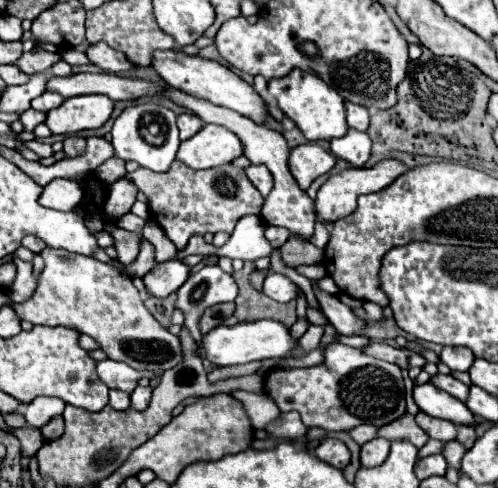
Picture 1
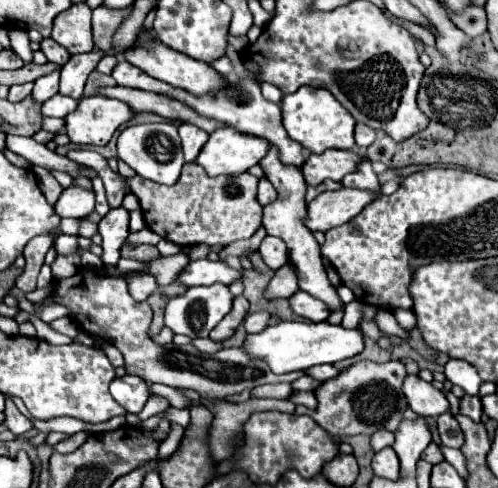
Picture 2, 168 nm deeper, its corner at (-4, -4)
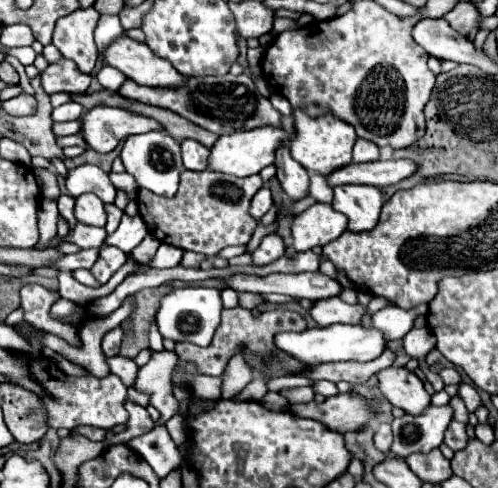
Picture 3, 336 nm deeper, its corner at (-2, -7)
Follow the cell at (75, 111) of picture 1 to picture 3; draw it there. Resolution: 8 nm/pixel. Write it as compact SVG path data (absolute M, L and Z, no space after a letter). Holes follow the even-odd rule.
M94 107L90 109L82 119L82 137L88 143L90 149L98 153L110 153L120 139L126 139L128 135L134 133L148 133L148 131L158 131L162 129L160 123L154 119L136 115L126 109L118 107Z

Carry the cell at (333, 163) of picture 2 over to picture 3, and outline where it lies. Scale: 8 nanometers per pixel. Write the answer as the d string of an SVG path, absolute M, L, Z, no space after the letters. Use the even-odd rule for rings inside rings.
M378 159L378 163L348 163L348 167L342 167L342 171L334 171L334 175L326 175L326 181L332 183L332 187L346 183L386 187L410 177L414 171L416 165L410 163L408 159L402 161Z

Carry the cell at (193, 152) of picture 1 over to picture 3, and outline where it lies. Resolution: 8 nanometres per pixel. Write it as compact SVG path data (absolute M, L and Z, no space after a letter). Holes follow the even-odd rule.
M258 127L252 131L236 131L230 135L218 137L214 147L210 149L208 169L218 173L228 173L234 177L248 177L254 173L260 173L264 167L274 163L274 151L282 141L288 141L292 131L276 129L276 127Z

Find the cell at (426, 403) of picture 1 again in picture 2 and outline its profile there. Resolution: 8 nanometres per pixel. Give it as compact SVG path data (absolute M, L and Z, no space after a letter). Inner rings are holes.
M408 374L402 384L402 392L410 404L410 408L418 416L440 416L450 410L446 396L436 390L430 382L424 382L420 376Z

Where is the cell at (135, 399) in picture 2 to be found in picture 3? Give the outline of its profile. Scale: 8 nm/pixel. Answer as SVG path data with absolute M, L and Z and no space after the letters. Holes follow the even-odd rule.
M126 399L126 401L124 401L124 407L126 407L126 411L130 413L130 419L128 419L126 423L126 429L113 436L110 446L126 444L134 437L140 436L142 433L146 433L146 431L150 431L150 429L154 427L148 411L146 411L142 405Z

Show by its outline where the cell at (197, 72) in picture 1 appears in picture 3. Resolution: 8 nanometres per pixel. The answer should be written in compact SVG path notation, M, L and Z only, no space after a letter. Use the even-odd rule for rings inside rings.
M126 35L118 37L106 51L104 63L120 69L128 79L148 87L182 87L186 75L178 75L172 63L158 59L144 43L138 43Z

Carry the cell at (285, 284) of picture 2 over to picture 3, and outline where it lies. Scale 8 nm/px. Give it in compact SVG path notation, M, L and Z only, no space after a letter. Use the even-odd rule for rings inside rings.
M240 293L240 305L246 307L246 309L254 309L258 305L264 303L264 297L262 295L252 295L252 293Z

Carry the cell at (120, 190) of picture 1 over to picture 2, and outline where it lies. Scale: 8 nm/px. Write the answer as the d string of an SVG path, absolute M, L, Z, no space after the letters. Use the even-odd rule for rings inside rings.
M114 208L110 210L98 224L98 232L102 234L102 262L106 266L116 266L120 260L120 250L128 238L128 210Z

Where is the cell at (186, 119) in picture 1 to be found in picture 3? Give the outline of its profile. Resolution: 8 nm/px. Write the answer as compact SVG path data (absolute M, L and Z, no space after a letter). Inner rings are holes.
M184 139L182 141L182 159L184 167L190 171L204 171L208 165L208 153L210 149L204 147L202 143L194 139Z

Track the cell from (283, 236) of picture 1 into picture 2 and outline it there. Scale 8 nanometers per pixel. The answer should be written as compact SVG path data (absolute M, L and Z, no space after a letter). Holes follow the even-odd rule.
M266 236L262 240L262 246L260 246L260 256L264 260L264 264L272 270L278 270L282 268L284 264L288 264L288 250L286 250L286 244L284 240L276 238L276 236Z

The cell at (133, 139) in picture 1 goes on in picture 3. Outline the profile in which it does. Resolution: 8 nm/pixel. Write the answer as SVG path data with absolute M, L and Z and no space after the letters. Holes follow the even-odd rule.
M162 131L130 135L122 145L120 159L124 161L126 171L136 179L138 187L150 189L150 191L154 191L158 195L166 195L166 197L172 197L176 193L178 179L180 179L184 165L182 165L182 157L180 157L180 143L176 139L172 139L170 135L166 135Z

